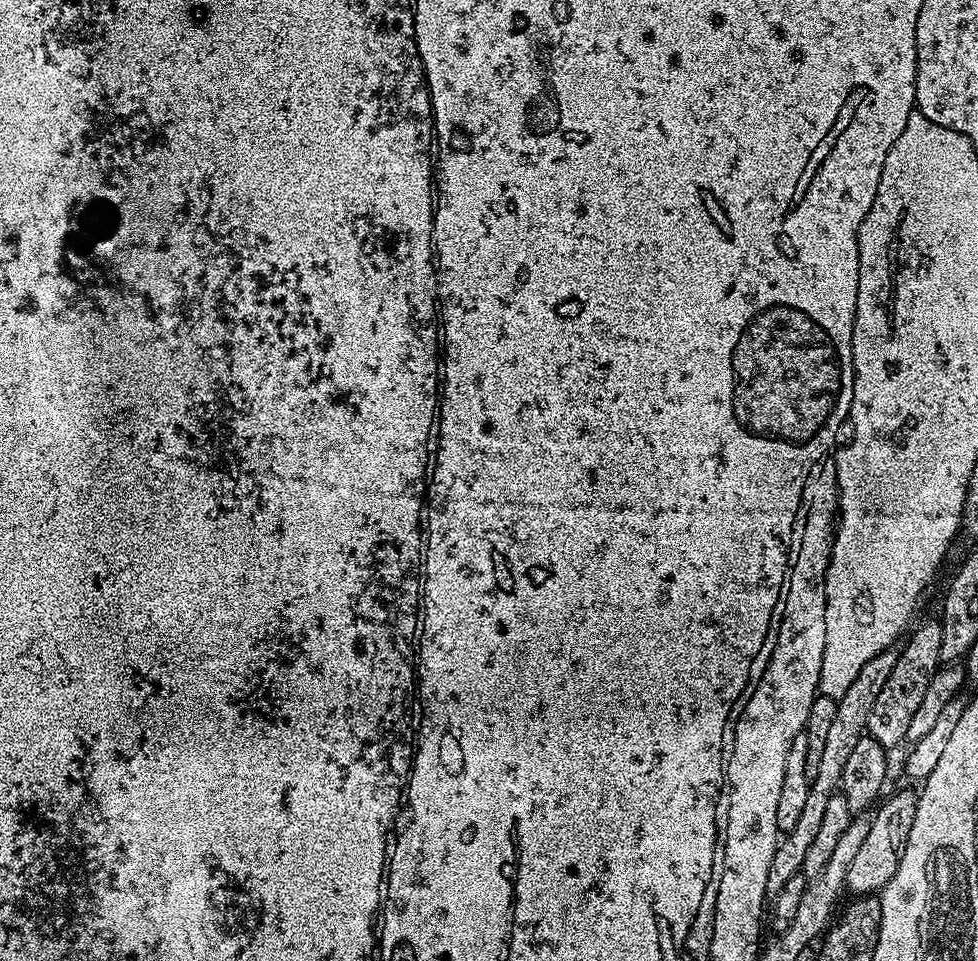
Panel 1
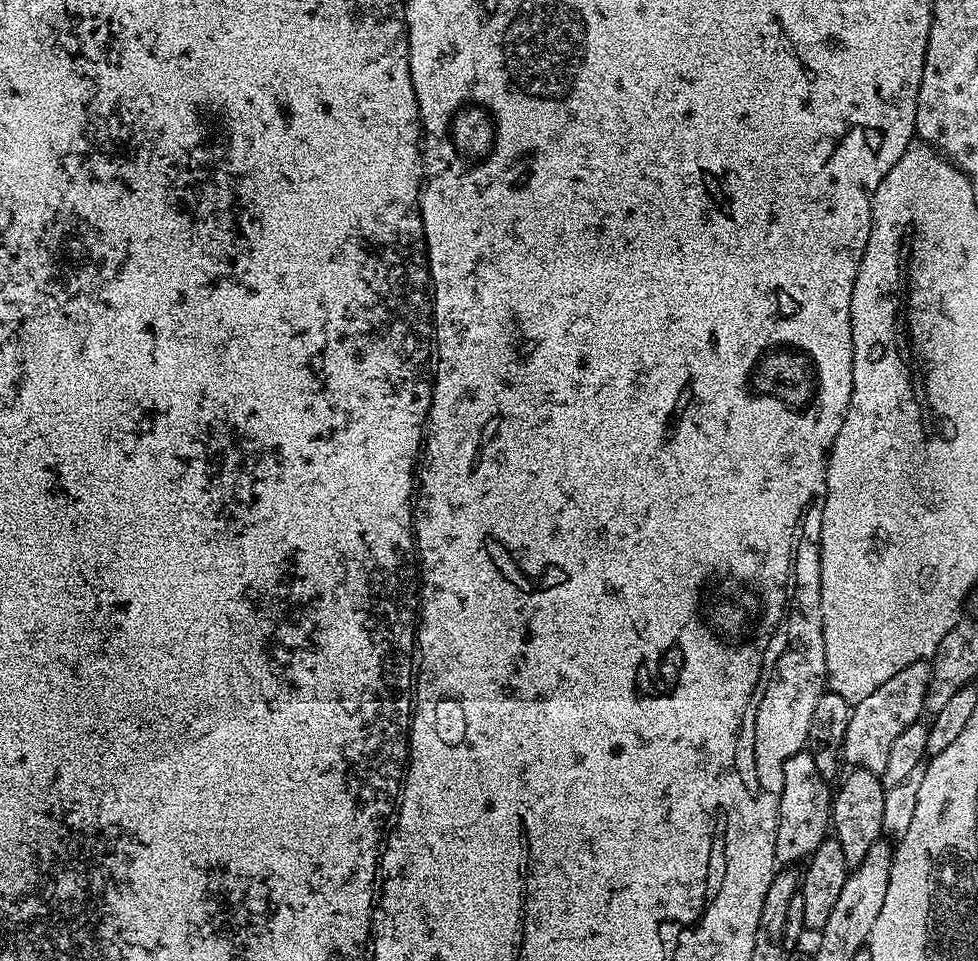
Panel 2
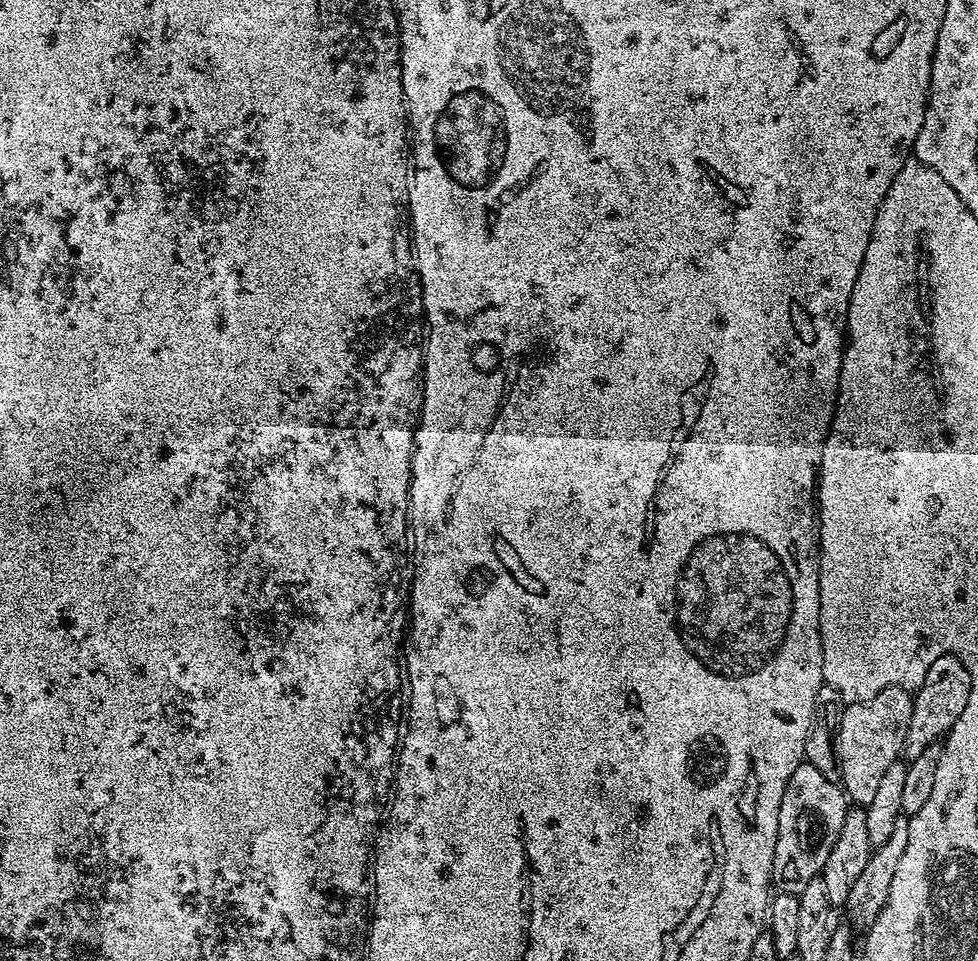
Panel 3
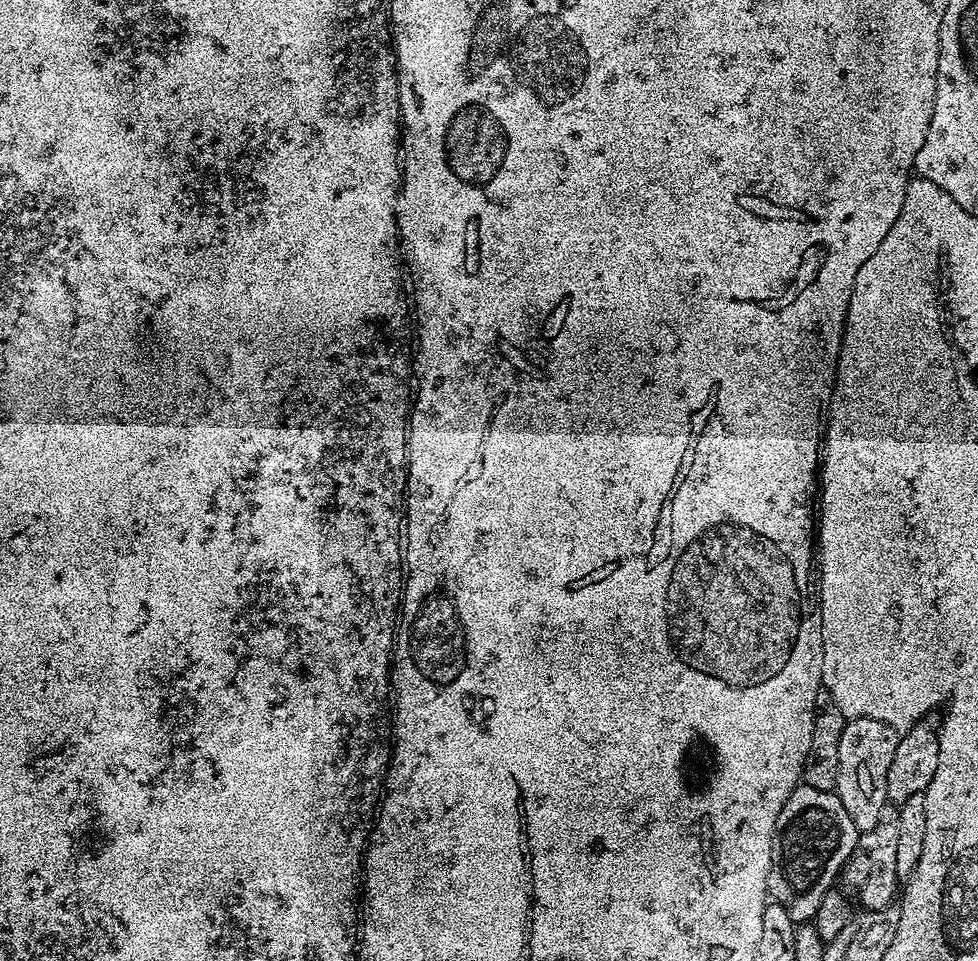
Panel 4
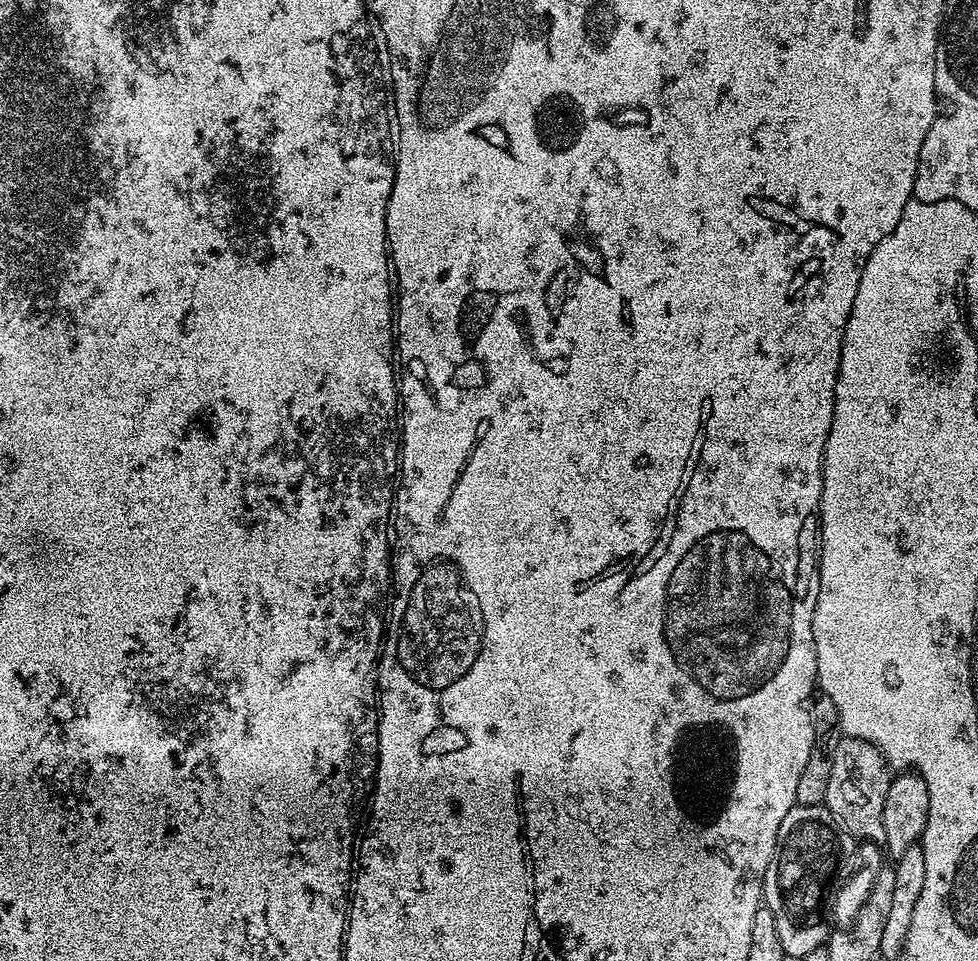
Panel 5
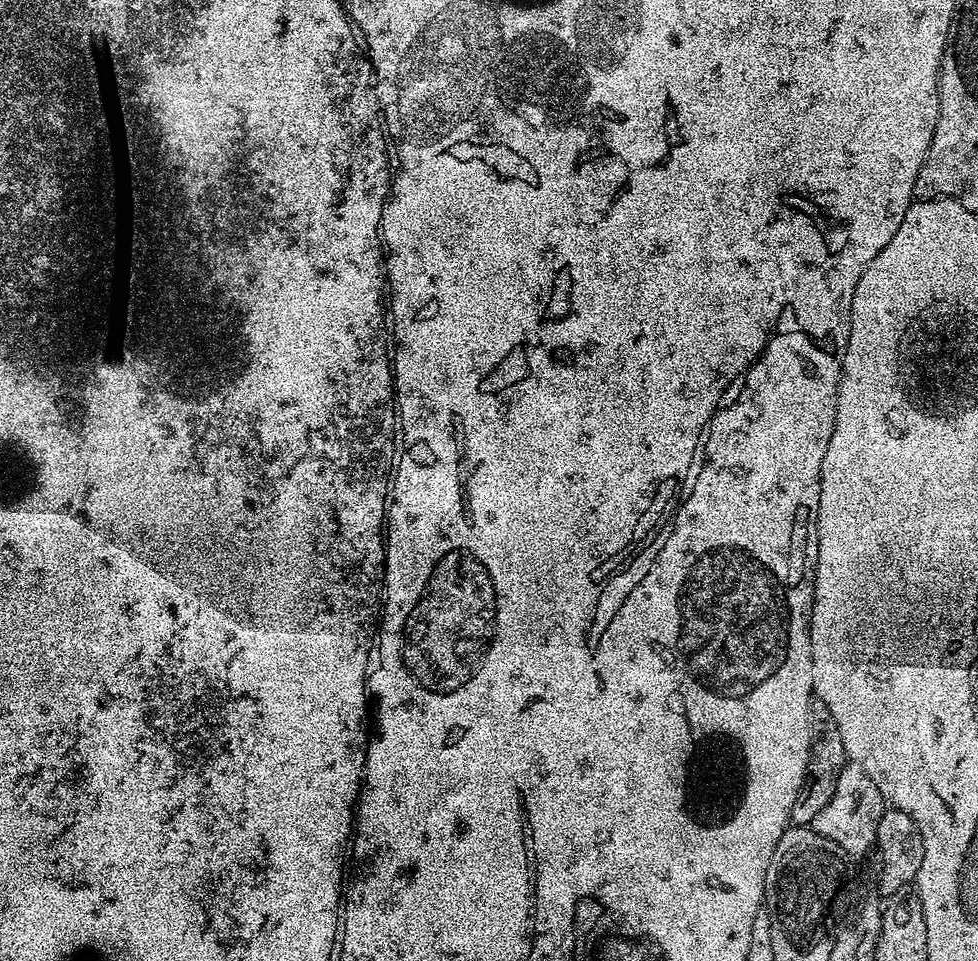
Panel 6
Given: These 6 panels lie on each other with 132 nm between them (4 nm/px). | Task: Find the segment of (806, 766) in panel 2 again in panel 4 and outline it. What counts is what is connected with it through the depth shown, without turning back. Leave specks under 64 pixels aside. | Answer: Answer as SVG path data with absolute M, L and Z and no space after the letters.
M801 783L786 798L782 814L778 814L772 865L768 875L768 895L785 908L797 922L813 919L827 892L833 891L836 875L858 848L858 833L846 806L842 806L835 791L814 790Z

